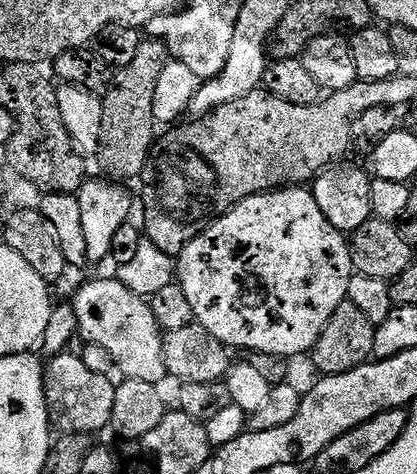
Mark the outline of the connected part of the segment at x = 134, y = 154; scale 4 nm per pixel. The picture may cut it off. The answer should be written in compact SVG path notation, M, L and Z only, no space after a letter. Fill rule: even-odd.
M141 39L138 54L126 66L115 69L110 87L103 93L102 134L98 161L105 177L117 182L129 182L143 177L144 167L152 155L152 145L158 139L158 125L154 118L154 86L158 74L166 70L170 57L168 47L160 40ZM112 84L112 89L111 88ZM157 131L157 132L156 132Z

